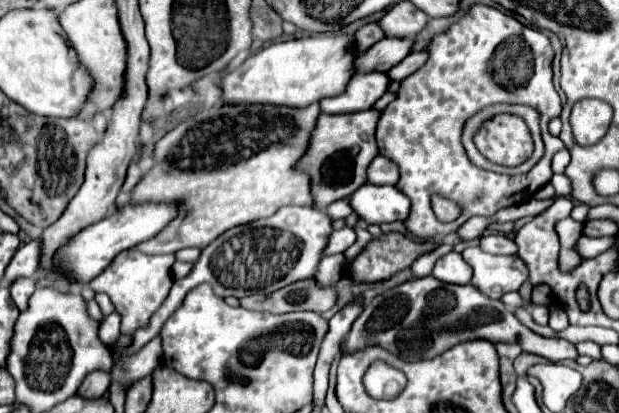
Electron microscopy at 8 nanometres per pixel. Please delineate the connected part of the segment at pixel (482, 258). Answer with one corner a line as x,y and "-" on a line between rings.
470,246
462,256
474,270
470,284
490,298
500,298
506,292
518,290
530,274
526,262
518,254
494,256
482,252
478,246

